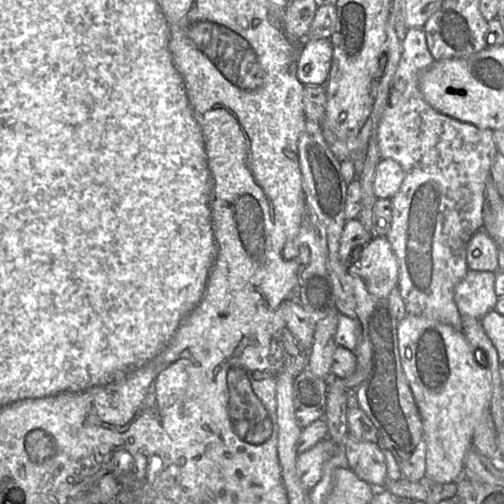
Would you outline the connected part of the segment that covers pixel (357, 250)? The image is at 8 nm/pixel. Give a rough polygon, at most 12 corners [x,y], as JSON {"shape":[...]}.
{"shape":[[357,218],[346,221],[339,246],[341,263],[359,259],[373,234]]}

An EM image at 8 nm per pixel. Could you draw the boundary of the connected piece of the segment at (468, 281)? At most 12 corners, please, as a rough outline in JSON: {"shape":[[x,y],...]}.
{"shape":[[468,268],[454,292],[462,316],[495,309],[495,272]]}

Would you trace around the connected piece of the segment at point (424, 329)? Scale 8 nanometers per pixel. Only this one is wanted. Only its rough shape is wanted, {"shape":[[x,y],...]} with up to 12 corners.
{"shape":[[407,313],[401,366],[425,478],[464,474],[492,386],[462,330]]}

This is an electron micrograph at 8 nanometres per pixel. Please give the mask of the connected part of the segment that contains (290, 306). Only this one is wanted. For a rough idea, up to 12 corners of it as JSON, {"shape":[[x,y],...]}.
{"shape":[[293,298],[282,305],[286,328],[310,352],[315,323]]}

